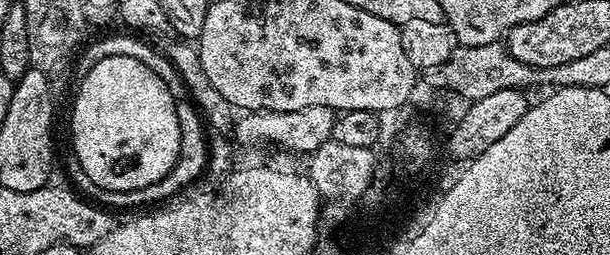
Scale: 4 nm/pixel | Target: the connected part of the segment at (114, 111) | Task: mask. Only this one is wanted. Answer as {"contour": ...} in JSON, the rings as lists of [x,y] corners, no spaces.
{"contour":[[[104,57],[88,73],[81,76],[78,92],[73,92],[74,108],[70,111],[70,139],[74,142],[77,166],[96,185],[113,191],[135,191],[156,185],[176,165],[180,153],[180,121],[176,117],[178,103],[172,97],[168,85],[148,69],[140,65],[136,57]]]}

